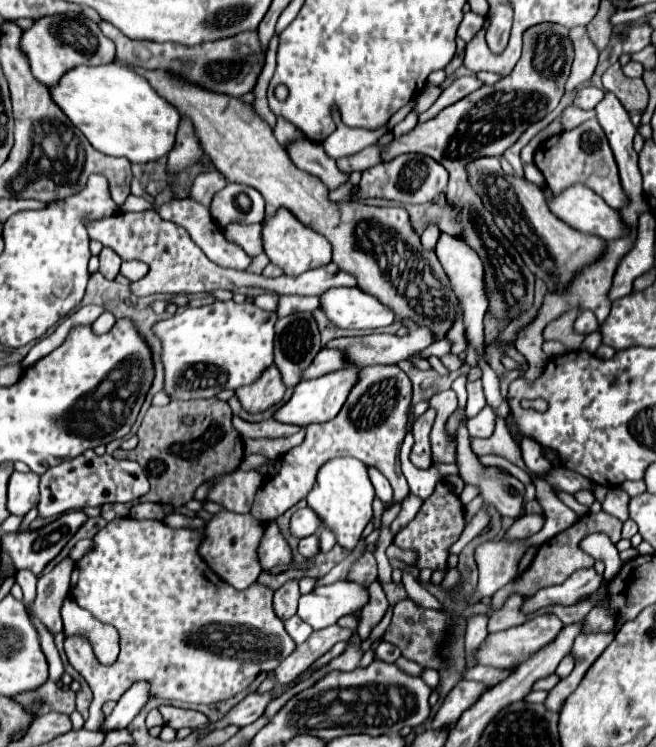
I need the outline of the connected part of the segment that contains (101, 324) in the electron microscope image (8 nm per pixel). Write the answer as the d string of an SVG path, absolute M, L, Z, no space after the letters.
M102 313L94 323L92 323L92 331L96 335L104 335L108 333L108 329L112 329L112 325L116 323L116 317L112 313Z

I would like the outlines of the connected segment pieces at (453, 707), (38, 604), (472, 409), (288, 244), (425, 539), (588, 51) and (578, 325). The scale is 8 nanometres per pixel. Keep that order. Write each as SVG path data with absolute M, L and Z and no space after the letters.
M458 681L456 687L444 697L444 701L432 721L432 727L440 729L444 725L458 721L460 715L466 709L470 709L482 697L482 693L486 689L488 689L488 685L484 685L482 681Z
M66 557L50 573L42 573L38 579L36 599L30 603L30 611L34 613L36 619L42 621L42 625L48 629L50 635L56 635L62 631L60 609L70 589L72 567L74 567L74 561Z
M468 381L468 407L466 407L466 417L474 417L484 405L484 391L482 391L482 381Z
M278 209L272 221L262 223L262 239L264 239L264 253L268 259L278 265L284 275L296 277L308 269L316 269L328 265L332 261L332 245L320 233L314 233L306 225L302 225L288 209Z
M438 483L434 493L424 501L418 515L394 537L394 545L398 545L400 549L416 551L418 557L416 557L414 567L446 571L448 569L448 547L458 541L464 526L464 511L462 511L460 499L454 493L450 493L450 489L444 483Z
M584 27L570 29L570 37L572 37L572 43L576 49L576 59L572 65L572 73L566 81L566 93L572 93L580 85L584 85L592 77L596 63L598 63L598 51L592 45L592 41L588 41Z
M584 309L584 311L578 315L576 323L574 323L574 331L576 331L576 333L592 333L592 331L596 331L596 329L598 329L598 323L596 323L594 313L592 313L590 309Z

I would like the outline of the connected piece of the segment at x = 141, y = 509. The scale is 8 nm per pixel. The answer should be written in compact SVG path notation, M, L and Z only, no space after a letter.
M138 503L136 509L130 511L130 517L134 519L164 519L162 505L156 503Z

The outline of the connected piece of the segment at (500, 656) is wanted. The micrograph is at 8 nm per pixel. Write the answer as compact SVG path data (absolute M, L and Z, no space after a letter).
M544 613L538 615L518 627L510 627L506 631L498 631L498 633L490 633L484 643L474 651L474 661L476 665L490 665L490 667L498 667L498 669L508 669L508 667L516 667L522 661L526 661L532 653L536 653L538 649L542 649L544 645L548 645L558 631L564 627L564 623L554 615L554 613Z

